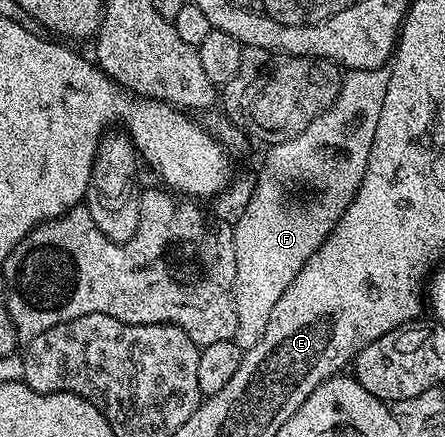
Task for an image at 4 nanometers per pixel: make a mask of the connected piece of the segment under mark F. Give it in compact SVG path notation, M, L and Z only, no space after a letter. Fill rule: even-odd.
M388 66L376 67L370 71L349 71L341 80L341 88L339 89L339 97L335 97L335 101L323 113L319 113L319 117L315 117L315 121L311 121L311 125L307 125L307 129L303 129L303 133L299 133L299 137L291 137L291 141L283 141L282 143L272 144L268 148L269 151L265 155L265 168L261 171L261 180L256 180L253 195L250 197L250 204L247 205L246 212L243 213L236 223L232 224L233 240L235 241L235 285L233 286L233 304L235 305L235 333L233 334L233 342L237 343L242 349L248 349L251 345L255 345L255 341L259 341L259 337L263 337L263 329L267 329L267 317L271 317L271 309L275 309L279 297L283 297L283 293L287 293L287 285L291 285L291 281L295 281L295 273L299 273L299 269L303 269L303 265L311 257L311 253L315 253L320 247L321 242L331 233L333 224L347 209L347 205L353 200L353 194L359 189L359 185L363 181L363 173L367 173L367 157L371 157L371 141L375 141L375 128L379 125L379 113L383 110L383 97L387 97L387 85L391 81L391 70ZM281 183L310 183L315 190L321 191L314 197L310 203L289 203L289 199L285 196L285 187Z

